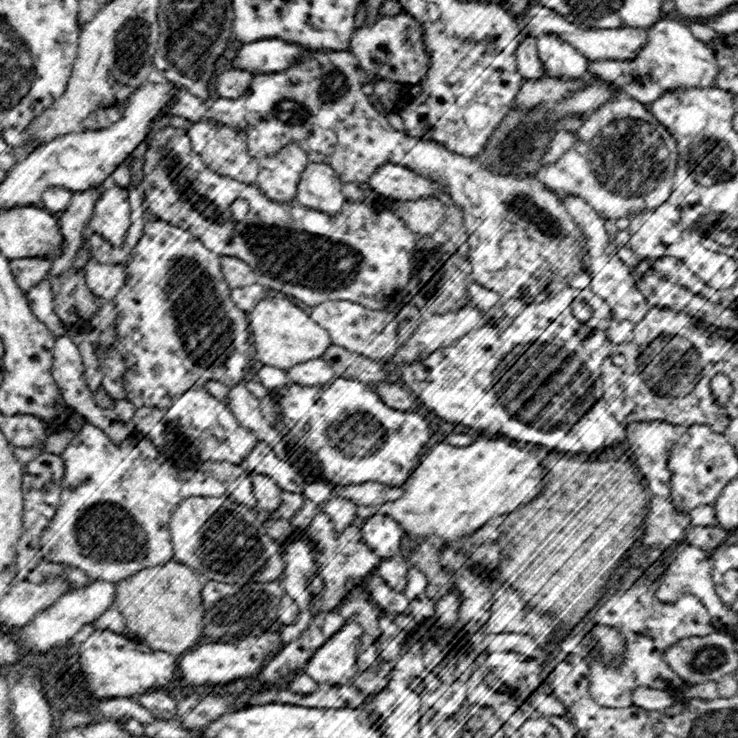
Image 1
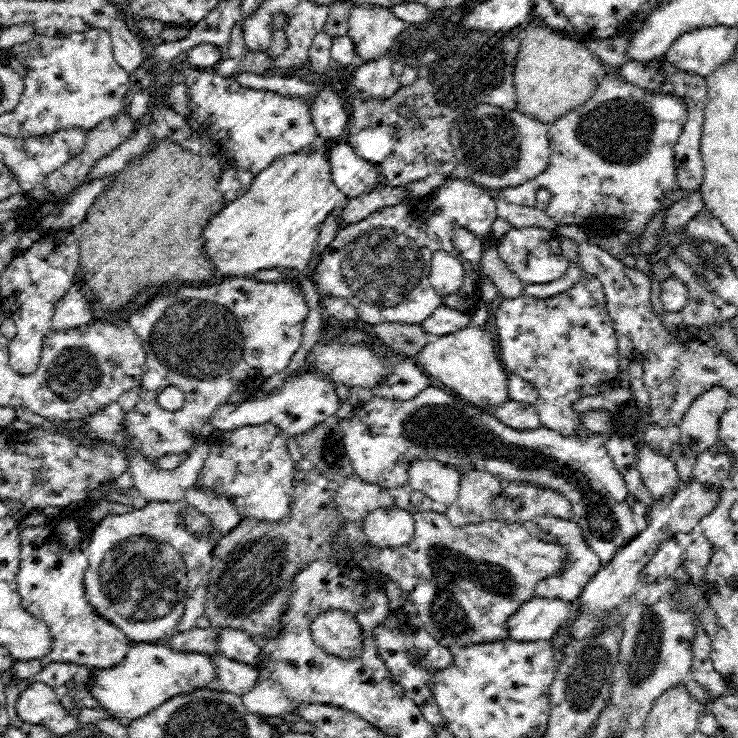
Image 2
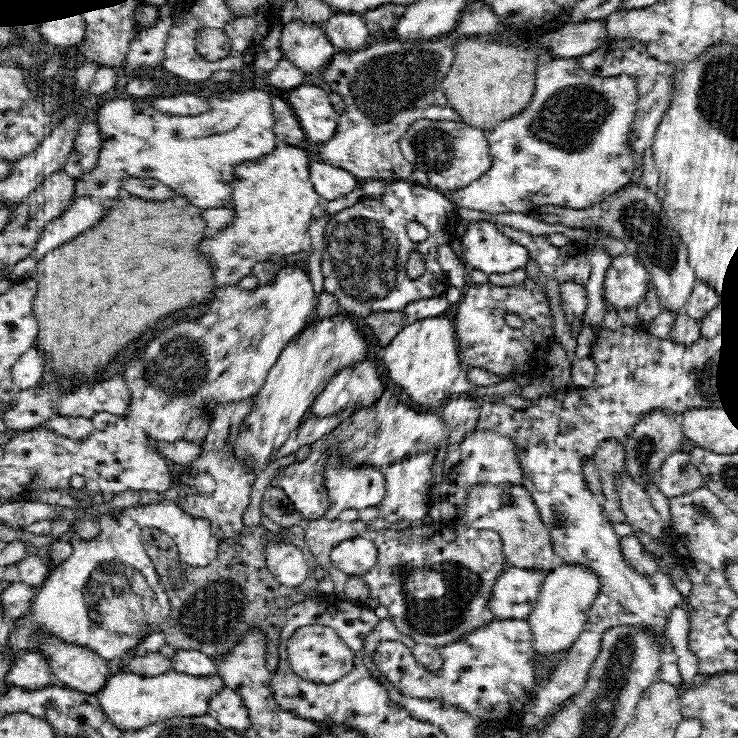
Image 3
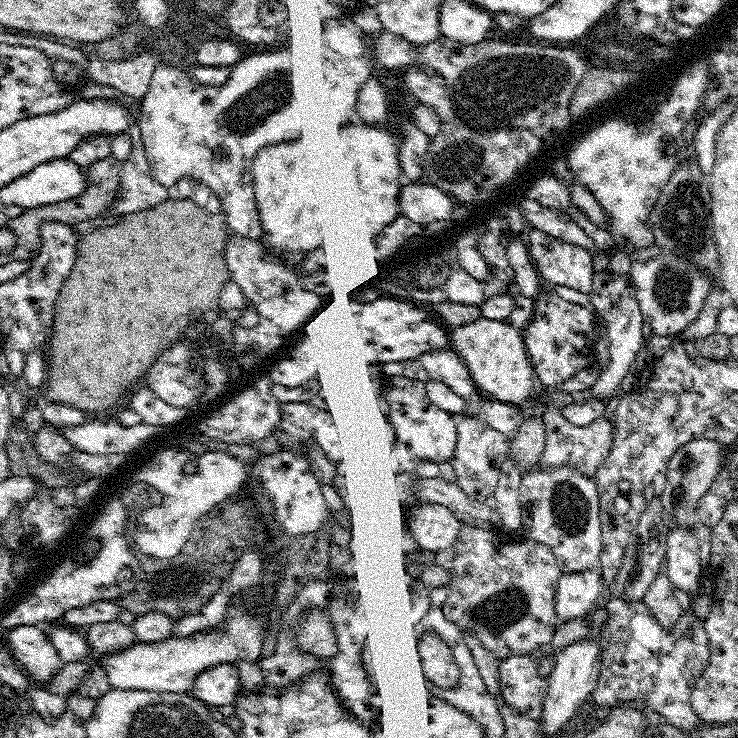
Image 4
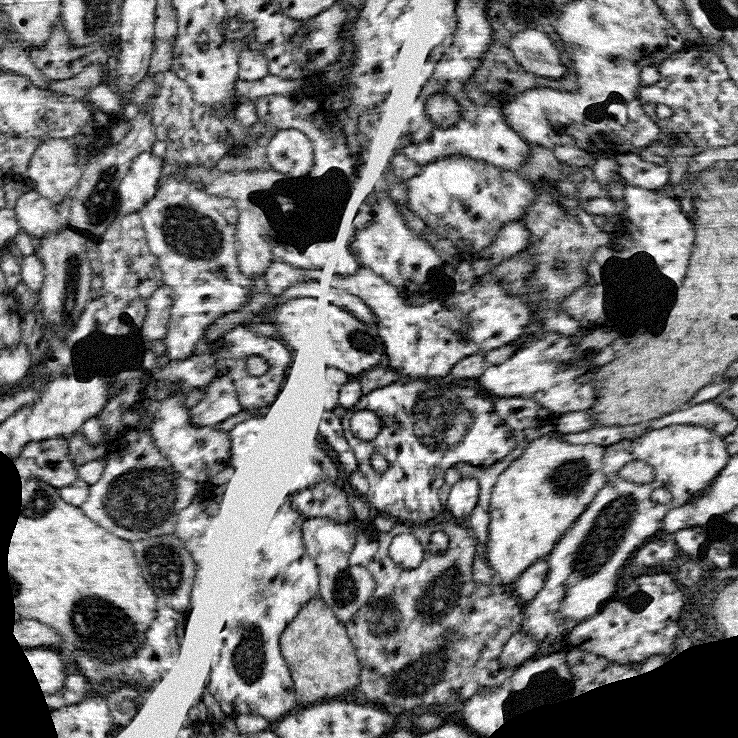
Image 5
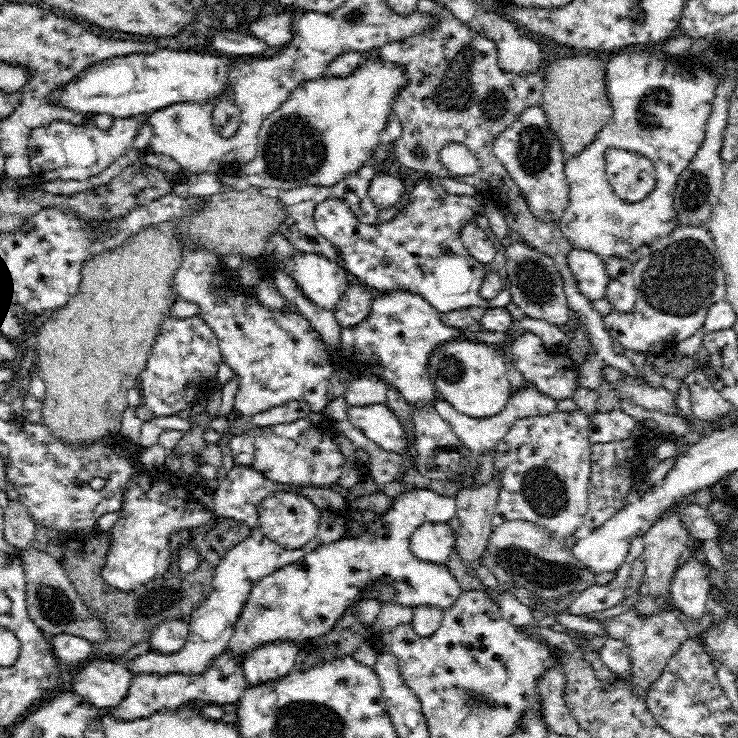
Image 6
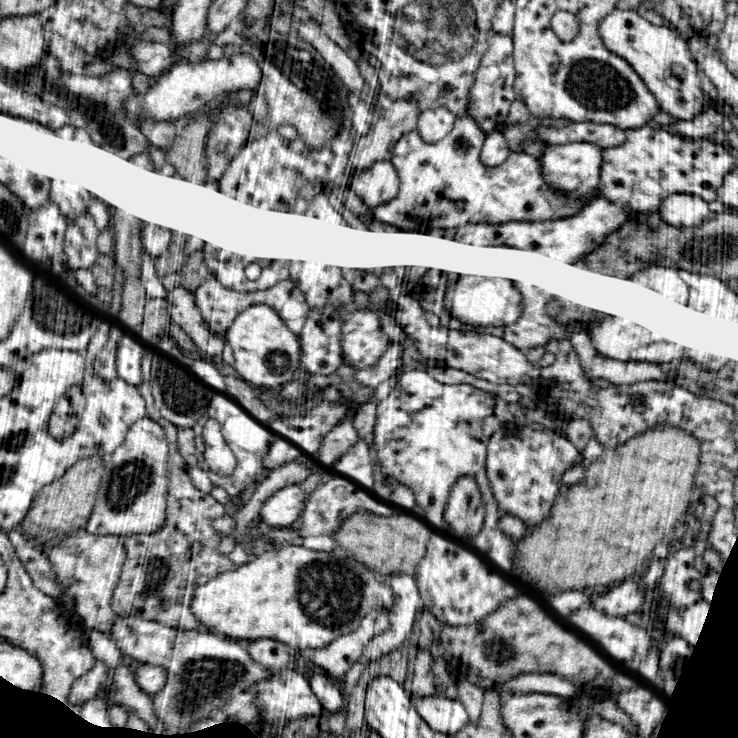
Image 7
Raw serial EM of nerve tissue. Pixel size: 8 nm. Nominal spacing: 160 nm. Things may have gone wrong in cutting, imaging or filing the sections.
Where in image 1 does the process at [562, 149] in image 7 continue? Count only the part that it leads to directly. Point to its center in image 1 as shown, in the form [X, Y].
[558, 59]

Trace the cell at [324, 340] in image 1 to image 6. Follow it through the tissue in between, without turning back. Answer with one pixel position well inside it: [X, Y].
[472, 377]

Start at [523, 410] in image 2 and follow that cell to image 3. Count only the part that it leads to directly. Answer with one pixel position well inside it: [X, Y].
[462, 416]

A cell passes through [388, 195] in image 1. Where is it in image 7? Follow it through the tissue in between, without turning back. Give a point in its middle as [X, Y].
[380, 183]

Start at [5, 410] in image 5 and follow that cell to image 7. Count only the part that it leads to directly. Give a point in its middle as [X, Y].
[80, 250]

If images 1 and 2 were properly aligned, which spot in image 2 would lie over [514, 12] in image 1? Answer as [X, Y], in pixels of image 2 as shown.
[278, 706]

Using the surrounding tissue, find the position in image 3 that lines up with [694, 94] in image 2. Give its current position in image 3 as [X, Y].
[642, 81]

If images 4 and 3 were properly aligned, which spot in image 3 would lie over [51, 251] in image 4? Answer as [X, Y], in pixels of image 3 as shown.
[20, 280]

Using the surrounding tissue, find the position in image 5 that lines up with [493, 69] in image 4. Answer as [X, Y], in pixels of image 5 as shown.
[447, 670]

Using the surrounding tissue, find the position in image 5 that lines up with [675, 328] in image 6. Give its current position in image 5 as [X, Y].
[121, 460]

